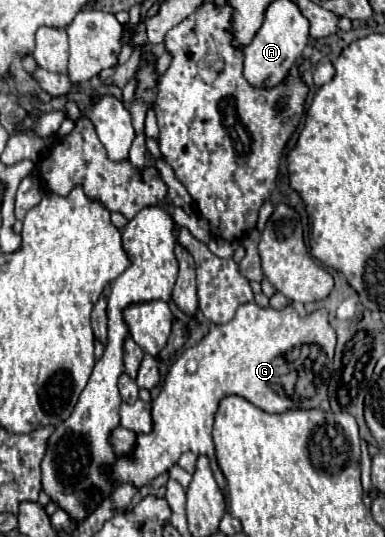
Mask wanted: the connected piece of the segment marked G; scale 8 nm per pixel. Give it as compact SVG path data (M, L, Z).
M245 303L237 309L233 321L225 325L213 325L209 333L191 349L183 351L183 355L171 365L163 389L159 397L153 401L153 431L149 435L139 435L137 445L131 457L119 457L113 465L113 481L133 483L135 487L143 487L151 483L157 475L169 471L181 457L181 453L195 451L197 455L207 455L211 462L214 478L224 495L227 494L226 482L220 471L213 442L213 423L219 401L227 395L239 395L251 401L255 407L267 413L285 413L289 409L317 409L321 401L327 397L327 385L333 369L335 353L335 331L327 321L327 311L317 309L307 317L299 317L293 307L277 311L273 307L259 307L255 303Z

